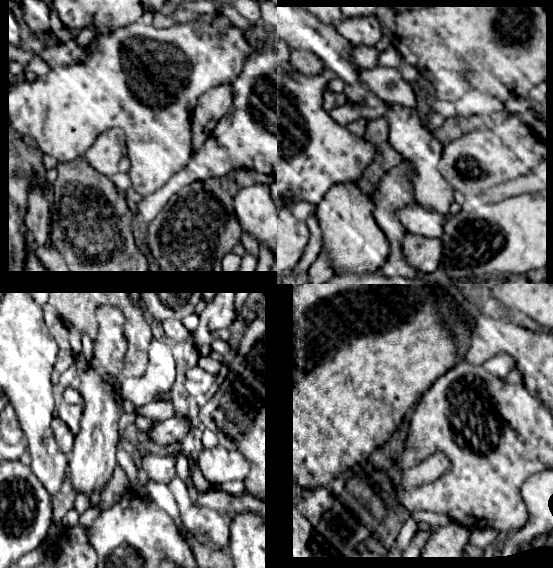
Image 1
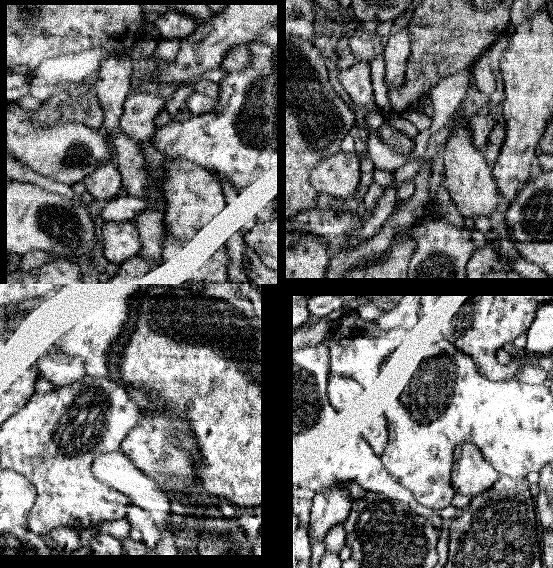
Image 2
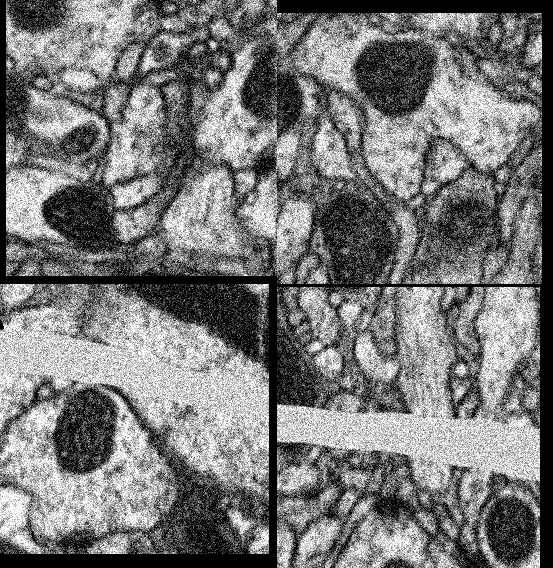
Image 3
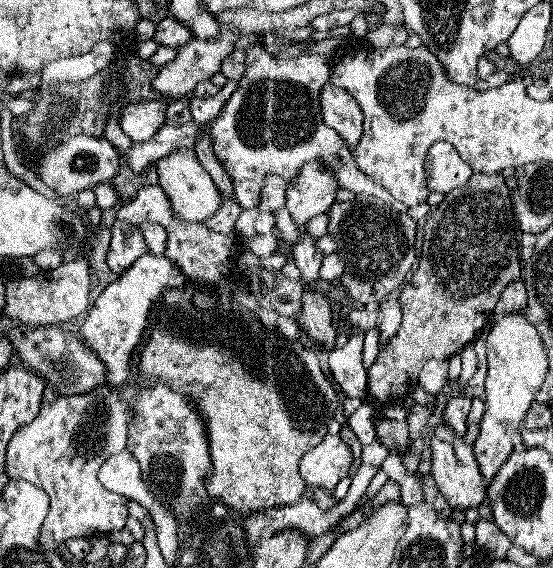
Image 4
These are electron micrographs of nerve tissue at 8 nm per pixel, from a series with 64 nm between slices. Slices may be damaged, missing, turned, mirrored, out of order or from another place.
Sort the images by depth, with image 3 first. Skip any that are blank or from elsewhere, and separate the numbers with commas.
3, 1, 2, 4

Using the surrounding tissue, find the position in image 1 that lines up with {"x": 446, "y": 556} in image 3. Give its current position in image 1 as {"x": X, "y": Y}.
{"x": 79, "y": 539}

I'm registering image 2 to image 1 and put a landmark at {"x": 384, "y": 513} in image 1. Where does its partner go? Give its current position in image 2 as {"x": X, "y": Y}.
{"x": 185, "y": 530}

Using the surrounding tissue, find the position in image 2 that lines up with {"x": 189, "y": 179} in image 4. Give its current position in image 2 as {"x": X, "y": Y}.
{"x": 188, "y": 175}

